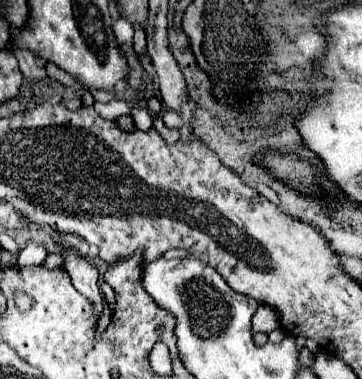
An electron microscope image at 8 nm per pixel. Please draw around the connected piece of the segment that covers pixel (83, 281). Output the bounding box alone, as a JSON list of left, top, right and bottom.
[62,246,102,306]

